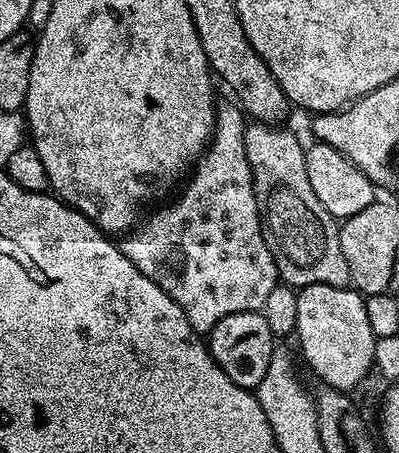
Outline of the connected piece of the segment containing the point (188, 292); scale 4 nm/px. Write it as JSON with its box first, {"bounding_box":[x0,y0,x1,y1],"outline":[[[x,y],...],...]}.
{"bounding_box":[121,105,281,336],"outline":[[[230,105],[216,109],[215,130],[207,149],[195,163],[193,173],[186,179],[183,195],[172,206],[161,207],[147,223],[136,225],[121,242],[123,255],[175,301],[200,336],[210,335],[217,320],[225,320],[225,316],[233,312],[262,311],[269,292],[281,282],[279,269],[263,235],[263,219],[259,216],[259,201],[245,144],[248,123],[243,122],[244,111],[238,105]]]}

